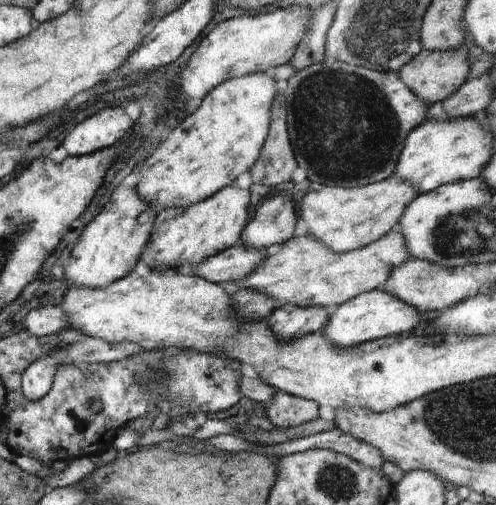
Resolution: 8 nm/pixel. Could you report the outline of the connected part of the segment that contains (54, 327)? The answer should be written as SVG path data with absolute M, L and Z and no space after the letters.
M60 306L37 308L29 316L25 316L22 329L37 338L55 336L61 330L69 328L69 318Z

